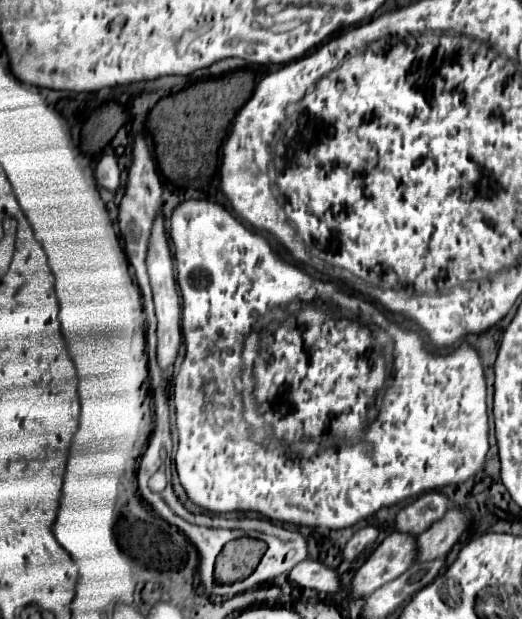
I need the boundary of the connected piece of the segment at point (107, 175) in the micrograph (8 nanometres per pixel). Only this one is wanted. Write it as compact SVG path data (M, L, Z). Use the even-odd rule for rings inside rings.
M104 154L98 164L96 164L96 182L102 188L108 188L112 192L118 190L120 186L120 170L118 170L118 162L114 156Z

